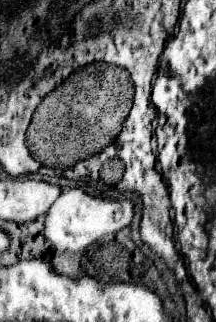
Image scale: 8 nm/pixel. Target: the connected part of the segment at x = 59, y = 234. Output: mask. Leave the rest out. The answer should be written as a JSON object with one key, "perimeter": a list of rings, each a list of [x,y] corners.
{"perimeter":[[[80,188],[64,190],[44,220],[44,238],[50,244],[50,252],[54,254],[82,254],[100,238],[126,228],[132,220],[134,206],[130,200],[108,200],[86,194]]]}

